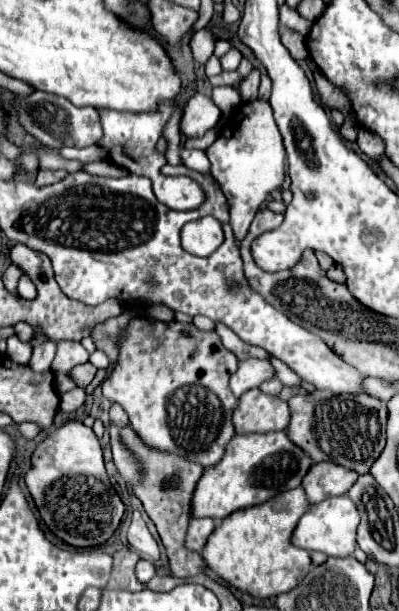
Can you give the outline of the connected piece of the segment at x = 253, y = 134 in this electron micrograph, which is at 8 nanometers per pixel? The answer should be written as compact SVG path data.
M253 100L253 102L245 102L239 110L239 114L235 116L235 120L227 126L221 128L219 132L221 136L207 148L207 158L211 162L211 174L217 180L219 188L223 190L229 206L231 206L231 228L233 228L233 236L237 240L237 244L245 238L249 224L255 216L255 212L259 210L259 206L265 202L265 198L275 190L281 188L283 178L285 178L285 146L283 146L283 138L281 132L273 120L273 110L265 100Z

